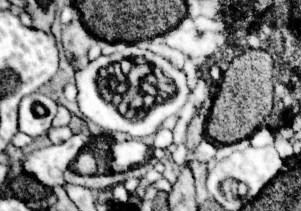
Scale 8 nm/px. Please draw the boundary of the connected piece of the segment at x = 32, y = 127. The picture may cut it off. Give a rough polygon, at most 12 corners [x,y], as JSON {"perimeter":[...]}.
{"perimeter":[[34,92],[20,102],[18,130],[30,138],[52,126],[56,102]]}

